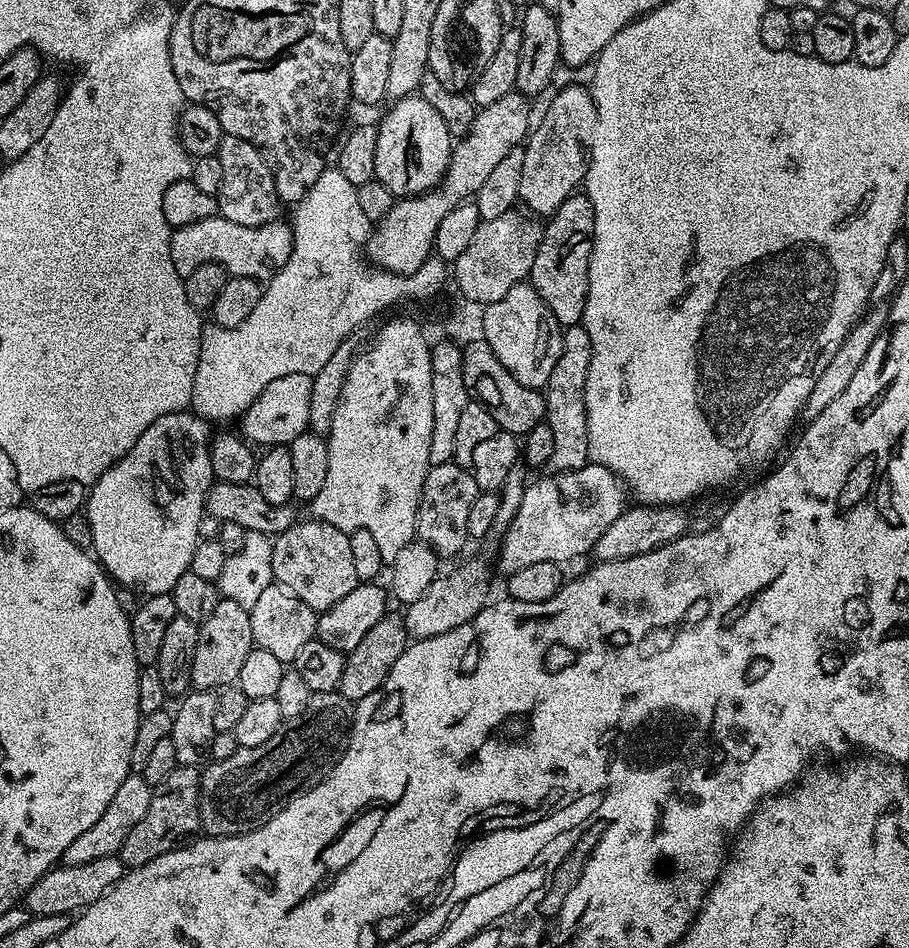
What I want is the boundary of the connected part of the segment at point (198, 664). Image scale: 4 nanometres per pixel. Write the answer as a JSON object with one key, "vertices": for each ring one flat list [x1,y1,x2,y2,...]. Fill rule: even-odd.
{"vertices":[[221,599,214,606,214,614,198,626,198,646,194,646,192,663,192,688,196,690,219,690,235,685,240,678,246,654,253,647,250,630,250,614,238,602]]}

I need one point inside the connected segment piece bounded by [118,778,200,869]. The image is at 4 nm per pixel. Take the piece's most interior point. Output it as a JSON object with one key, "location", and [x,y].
{"location":[167,824]}

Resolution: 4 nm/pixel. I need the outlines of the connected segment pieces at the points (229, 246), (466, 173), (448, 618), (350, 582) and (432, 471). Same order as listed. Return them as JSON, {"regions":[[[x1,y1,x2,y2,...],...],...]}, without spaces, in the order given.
{"regions":[[[219,214,202,218,175,229,167,237,170,262,174,262,174,270,178,270,182,277,194,274,199,264,219,264,229,276,245,276,267,282,286,263,292,248,292,228,287,223,280,223,242,226]],[[514,91,506,94,506,98,498,98,498,102,490,102,488,108,477,111,468,135,455,141,443,180,431,192,397,199,391,210,375,225,366,241,367,259,375,267,399,274,419,270,433,255,442,218,446,218,446,214,450,214,450,210,454,210,457,204,475,197,482,182,486,182,490,170,494,170,494,166,498,166,498,162,502,162,510,150,525,143,530,131,528,104,525,97]],[[470,560,460,565,446,580,438,576,434,583,422,594,422,598,403,609,404,625,412,640,434,638,438,634,446,634,446,630,454,630,454,626,462,626,462,622,470,622,486,607,484,595,488,592,490,568,482,560]],[[307,519,290,525,272,540,272,575,275,583,290,586,306,606,319,614,334,606,334,602,346,598,358,581,348,533,338,530,338,526,330,526,330,522]],[[455,462,429,467,418,502,418,518,414,523,414,532,436,551,437,557,456,556,463,550,464,543,469,543,466,517,470,515,470,502,474,502,477,494,478,489,469,469,461,468]]]}

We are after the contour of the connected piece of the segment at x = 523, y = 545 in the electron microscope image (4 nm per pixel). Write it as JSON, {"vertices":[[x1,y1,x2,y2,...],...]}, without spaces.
{"vertices":[[589,462,576,471,552,472,547,475,534,484,532,482,527,485,522,504,513,522,501,537,498,562,504,574,530,566,532,562,554,561,564,564,566,560,572,560,584,553,591,553,602,532,626,509,625,485,620,477,606,466]]}

